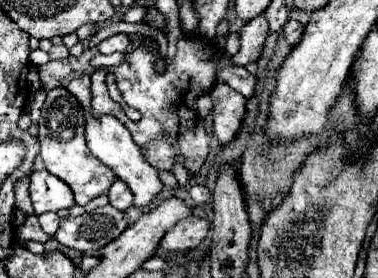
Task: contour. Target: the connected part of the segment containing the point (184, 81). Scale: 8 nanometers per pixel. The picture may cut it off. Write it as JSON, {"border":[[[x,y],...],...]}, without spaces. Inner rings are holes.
{"border":[[[182,34],[182,38],[178,40],[176,58],[172,62],[166,60],[166,72],[160,74],[154,70],[154,62],[158,54],[148,52],[142,42],[138,50],[132,50],[130,54],[126,54],[124,64],[102,68],[92,74],[92,96],[94,96],[92,108],[96,116],[109,114],[116,116],[120,122],[124,122],[126,128],[132,132],[134,142],[138,146],[148,148],[146,160],[150,164],[156,164],[156,168],[170,170],[172,156],[178,150],[182,150],[182,154],[186,156],[186,168],[192,174],[198,174],[204,162],[204,156],[208,154],[208,136],[206,136],[204,122],[196,112],[196,98],[206,94],[214,86],[216,66],[210,60],[212,52],[218,52],[218,46],[214,40],[206,40],[200,34]],[[106,72],[114,72],[116,84],[120,94],[124,96],[124,102],[142,114],[138,122],[128,120],[120,105],[115,103],[106,92],[106,84],[104,84]]]}

